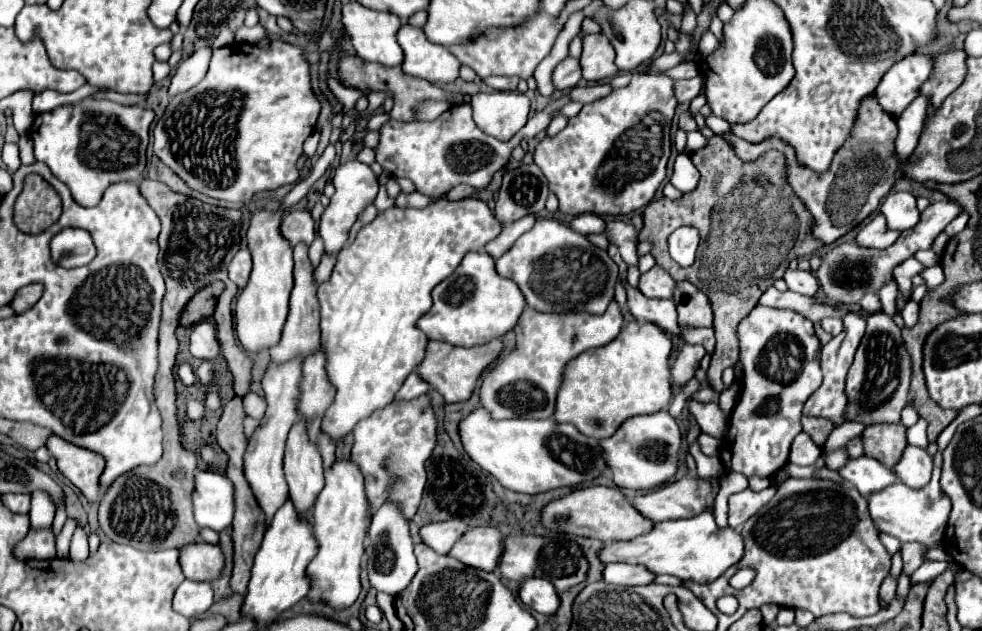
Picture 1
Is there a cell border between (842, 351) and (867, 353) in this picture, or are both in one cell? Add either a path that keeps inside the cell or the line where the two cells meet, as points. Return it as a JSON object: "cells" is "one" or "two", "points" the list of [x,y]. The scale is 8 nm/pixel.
{"cells":"two","points":[[846,421],[843,418],[847,407],[845,380],[854,362],[860,341],[864,338],[866,332],[866,315]]}

